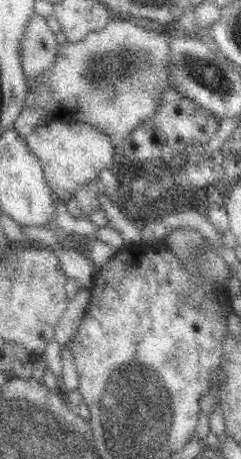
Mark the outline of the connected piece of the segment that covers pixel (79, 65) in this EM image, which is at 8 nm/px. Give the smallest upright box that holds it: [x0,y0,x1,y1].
[24,17,218,158]

